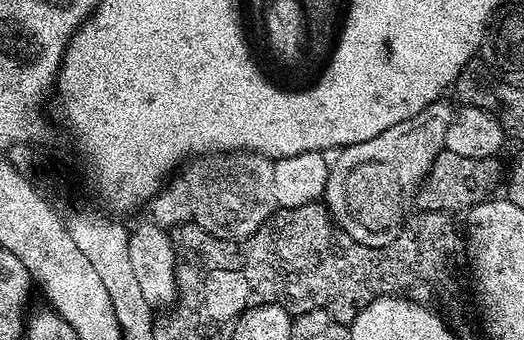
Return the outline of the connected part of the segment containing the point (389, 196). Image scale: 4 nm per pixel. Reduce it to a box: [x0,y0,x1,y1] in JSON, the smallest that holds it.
[322,101,454,248]

